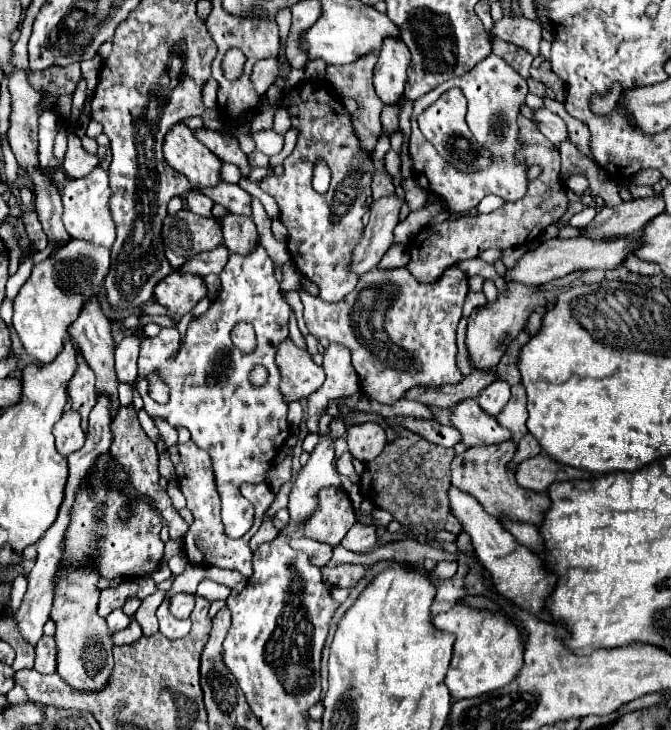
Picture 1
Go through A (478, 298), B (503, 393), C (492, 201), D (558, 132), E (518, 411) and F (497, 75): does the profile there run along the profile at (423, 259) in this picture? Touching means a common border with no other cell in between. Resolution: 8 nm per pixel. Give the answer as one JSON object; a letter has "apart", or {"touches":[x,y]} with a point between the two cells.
{"A":"apart","B":"apart","C":{"touches":[493,210]},"D":{"touches":[545,136]},"E":"apart","F":{"touches":[521,143]}}

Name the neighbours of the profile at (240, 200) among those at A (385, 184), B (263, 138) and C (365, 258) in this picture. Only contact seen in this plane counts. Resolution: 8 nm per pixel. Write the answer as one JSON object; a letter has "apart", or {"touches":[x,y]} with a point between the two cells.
{"A":"apart","B":"apart","C":"apart"}

